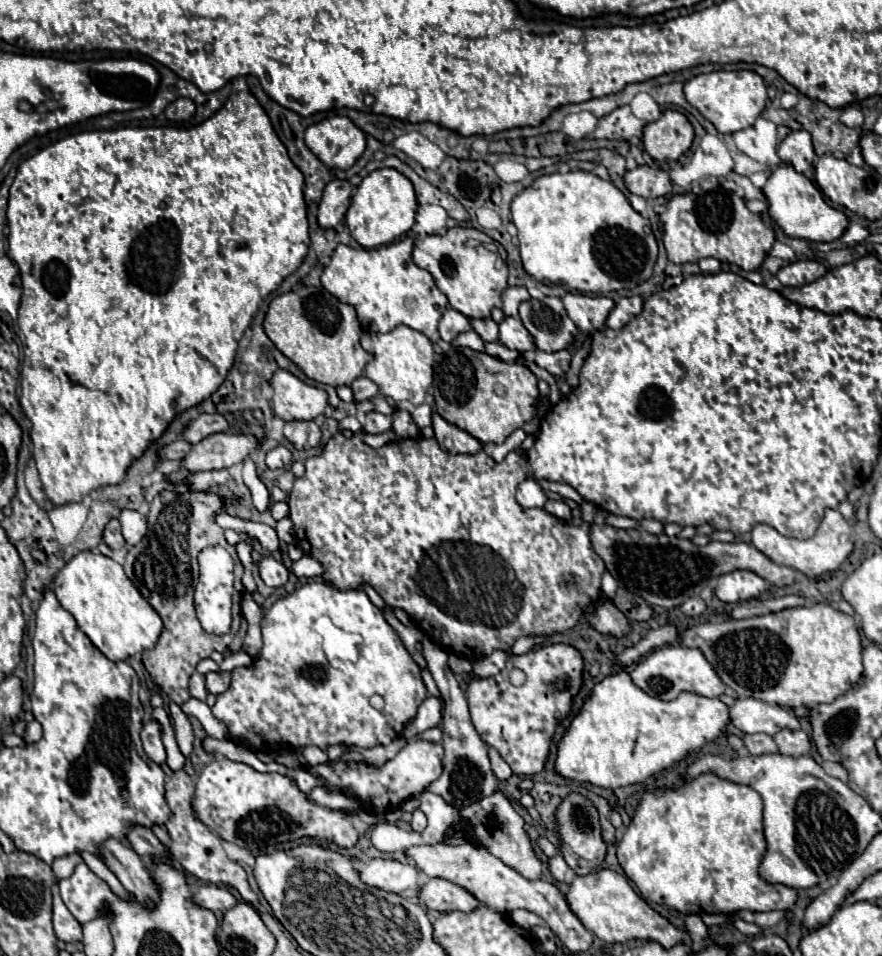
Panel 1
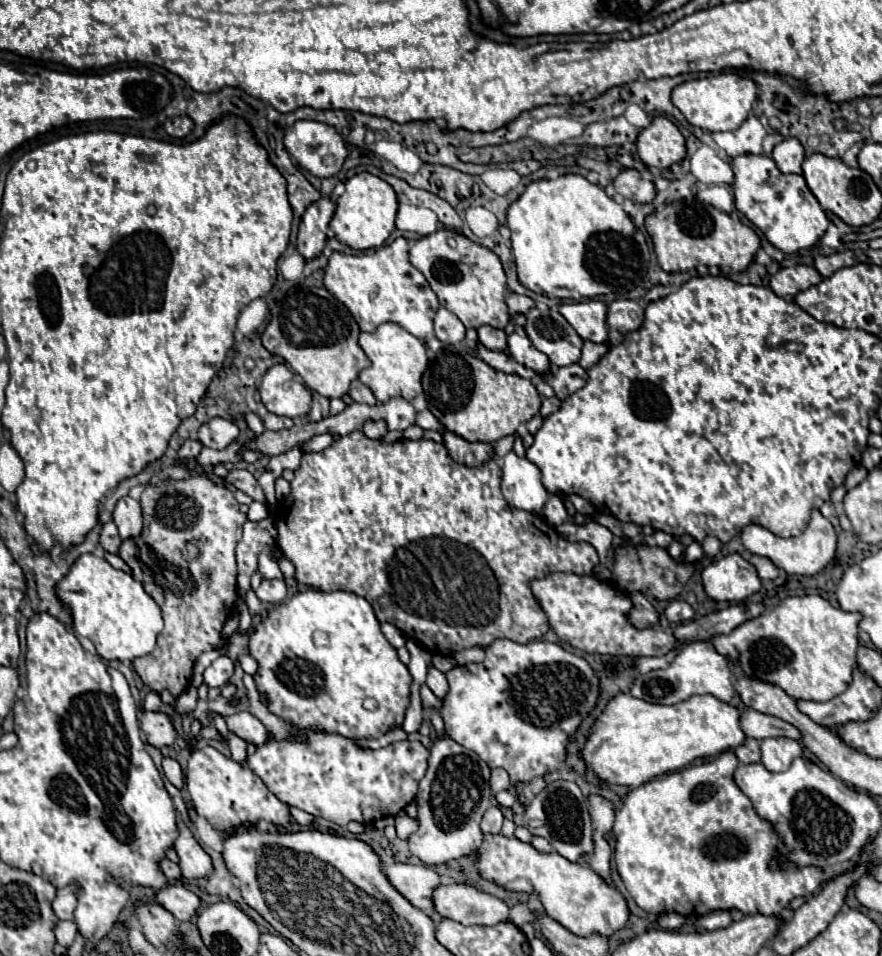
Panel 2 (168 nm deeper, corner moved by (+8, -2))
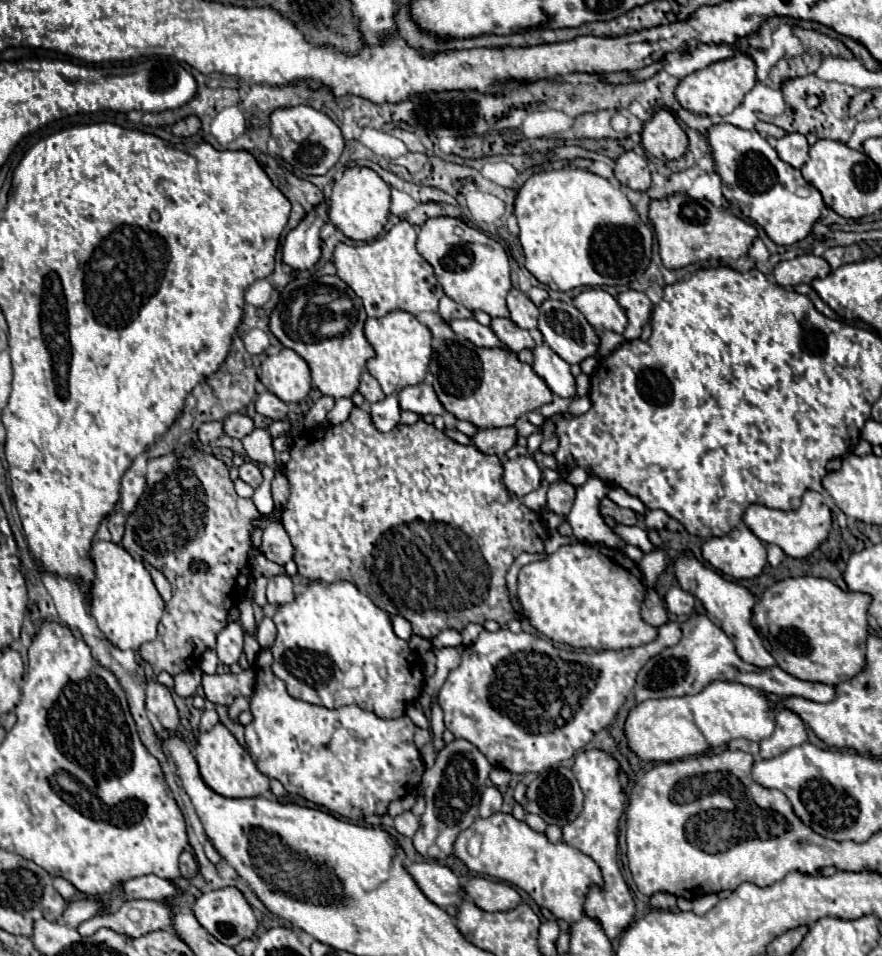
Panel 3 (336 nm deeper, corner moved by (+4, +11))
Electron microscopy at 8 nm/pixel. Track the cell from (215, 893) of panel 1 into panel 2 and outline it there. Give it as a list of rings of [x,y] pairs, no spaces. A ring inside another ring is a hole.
[[[170,885],[162,891],[158,891],[154,895],[154,903],[162,905],[166,911],[170,911],[178,921],[190,921],[200,907],[198,895],[188,891],[182,885]]]

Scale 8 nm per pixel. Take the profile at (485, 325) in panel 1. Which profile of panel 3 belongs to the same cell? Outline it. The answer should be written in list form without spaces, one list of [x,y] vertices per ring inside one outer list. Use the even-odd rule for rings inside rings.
[[[492,318],[490,328],[512,352],[520,352],[524,348],[532,350],[536,346],[532,336],[528,334],[528,330],[518,328],[510,318]]]

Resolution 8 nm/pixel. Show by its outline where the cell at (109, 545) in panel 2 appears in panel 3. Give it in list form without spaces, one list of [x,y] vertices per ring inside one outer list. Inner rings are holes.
[[[114,512],[108,516],[108,530],[112,534],[112,542],[114,544],[120,544],[122,542],[122,534],[124,534],[124,524],[126,524],[126,518],[122,512]]]

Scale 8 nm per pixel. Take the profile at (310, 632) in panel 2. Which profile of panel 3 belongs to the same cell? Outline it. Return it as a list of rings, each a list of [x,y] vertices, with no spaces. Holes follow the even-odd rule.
[[[312,582],[304,592],[288,604],[280,604],[274,614],[274,624],[278,628],[274,644],[268,648],[274,656],[272,672],[284,680],[288,694],[324,708],[340,708],[346,704],[356,704],[362,710],[374,712],[378,718],[400,718],[406,706],[420,696],[424,672],[418,656],[410,650],[408,642],[398,638],[392,630],[390,616],[382,612],[366,594],[362,594],[350,582]]]

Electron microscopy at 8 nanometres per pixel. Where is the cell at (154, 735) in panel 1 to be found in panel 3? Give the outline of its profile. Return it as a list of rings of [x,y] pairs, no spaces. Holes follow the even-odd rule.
[[[150,682],[146,686],[146,708],[156,714],[156,718],[160,720],[160,724],[166,730],[176,732],[180,728],[180,716],[178,716],[178,708],[172,700],[172,694],[166,686],[158,684],[158,682]]]

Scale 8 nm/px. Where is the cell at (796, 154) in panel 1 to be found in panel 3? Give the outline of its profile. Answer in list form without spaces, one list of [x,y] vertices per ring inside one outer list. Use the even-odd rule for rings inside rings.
[[[798,132],[782,136],[776,144],[776,152],[786,164],[790,164],[794,168],[802,168],[802,164],[808,160],[806,136],[802,136]]]

